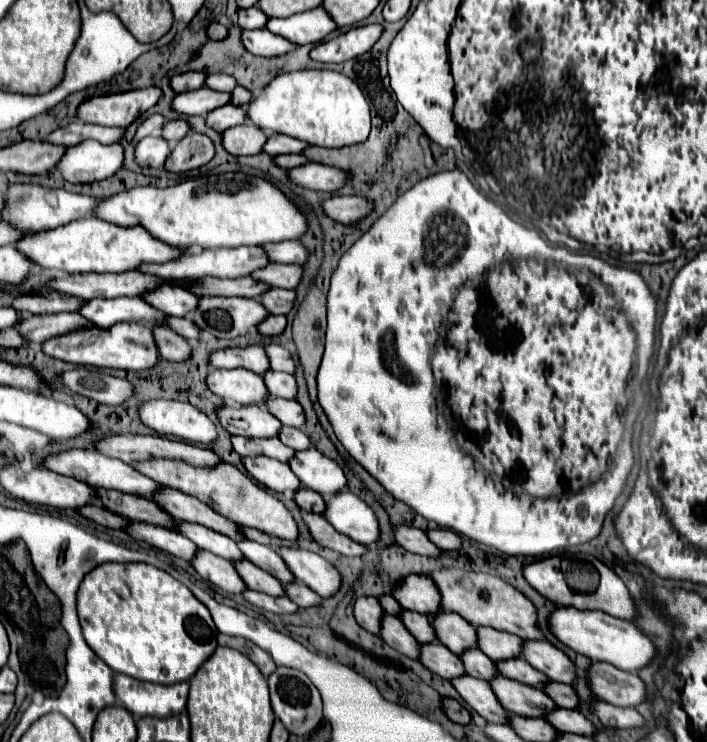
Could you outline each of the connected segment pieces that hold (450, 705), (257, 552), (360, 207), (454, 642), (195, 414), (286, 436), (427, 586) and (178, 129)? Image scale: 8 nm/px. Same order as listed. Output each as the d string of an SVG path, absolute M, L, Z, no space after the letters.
M443 698L443 700L441 700L441 706L443 706L443 710L445 710L447 718L449 718L449 720L453 720L455 724L469 724L471 716L469 716L469 712L467 712L467 710L457 702L457 700Z
M245 538L237 540L237 546L239 546L239 550L243 552L243 556L245 556L249 562L253 562L253 564L259 566L261 570L269 572L269 574L275 576L277 580L281 580L281 582L291 582L291 580L293 580L289 568L285 566L285 562L279 558L279 554L277 554L273 548L263 546L263 544L259 544L259 542L245 540Z
M333 196L323 202L323 210L331 220L351 224L371 212L371 204L361 196Z
M437 612L437 616L431 616L431 624L437 640L453 654L461 654L463 650L477 646L475 628L455 612Z
M147 400L139 404L139 418L145 426L165 436L177 436L187 442L209 444L217 430L203 412L185 402L175 400Z
M283 426L279 436L277 436L285 446L295 448L295 450L307 450L311 448L311 440L305 432L301 432L299 428L291 428L291 426Z
M409 574L405 578L405 582L401 582L393 588L391 594L405 610L413 610L413 612L427 614L427 616L431 616L439 610L441 596L429 576Z
M173 120L173 122L167 122L167 124L163 126L161 138L165 138L169 144L175 144L175 142L179 142L187 132L189 132L189 124L187 124L185 120Z

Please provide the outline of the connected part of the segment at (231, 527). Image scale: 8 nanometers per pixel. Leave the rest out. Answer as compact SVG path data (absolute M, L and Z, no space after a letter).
M161 486L161 492L157 492L157 496L151 496L151 498L155 504L165 508L165 512L169 512L175 520L197 522L201 526L207 526L207 528L217 530L221 534L227 534L233 540L239 538L239 530L237 530L235 522L223 518L211 506L197 500L195 496L183 494L175 488L169 488L169 486Z

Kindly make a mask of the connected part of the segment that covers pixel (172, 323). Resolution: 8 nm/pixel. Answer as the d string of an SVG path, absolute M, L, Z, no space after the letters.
M167 316L165 320L163 320L163 326L167 326L167 328L171 328L173 332L177 332L177 334L181 334L181 336L185 336L189 342L193 342L193 340L197 340L197 332L199 332L199 328L189 320L189 318L177 318L177 316Z

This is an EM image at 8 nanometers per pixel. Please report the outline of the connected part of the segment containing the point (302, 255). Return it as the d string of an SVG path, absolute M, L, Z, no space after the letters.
M283 240L279 244L261 244L267 258L271 262L285 262L285 264L303 264L307 258L305 248L297 240Z

